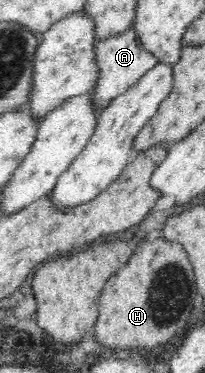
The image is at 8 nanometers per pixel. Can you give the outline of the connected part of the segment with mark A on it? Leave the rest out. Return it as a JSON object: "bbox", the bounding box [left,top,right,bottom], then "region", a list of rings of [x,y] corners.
{"bbox":[92,27,158,110],"region":[[[130,27],[115,35],[99,39],[96,44],[96,59],[100,66],[100,79],[92,93],[94,93],[96,105],[100,106],[100,110],[106,108],[113,98],[124,94],[125,90],[128,90],[132,84],[136,84],[140,80],[140,76],[144,76],[146,71],[158,62],[156,53],[152,53],[140,41],[136,34],[136,27]]]}

